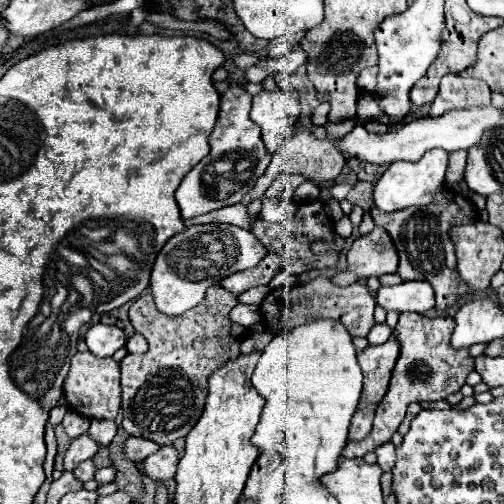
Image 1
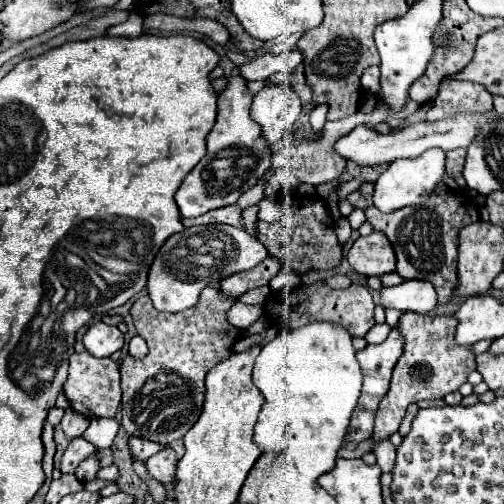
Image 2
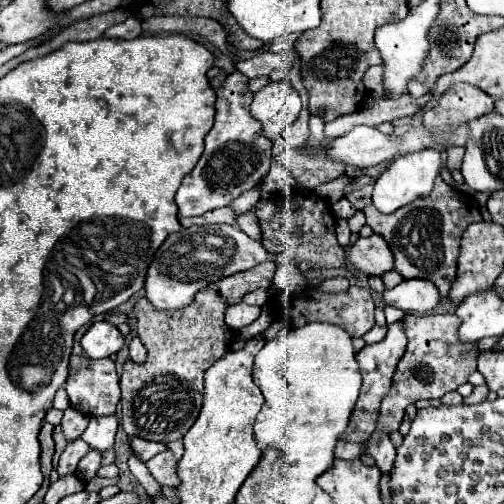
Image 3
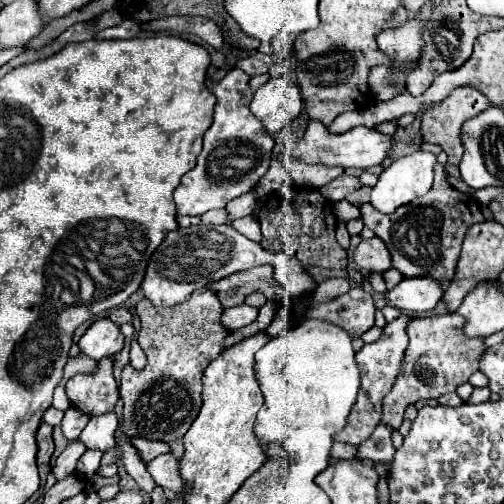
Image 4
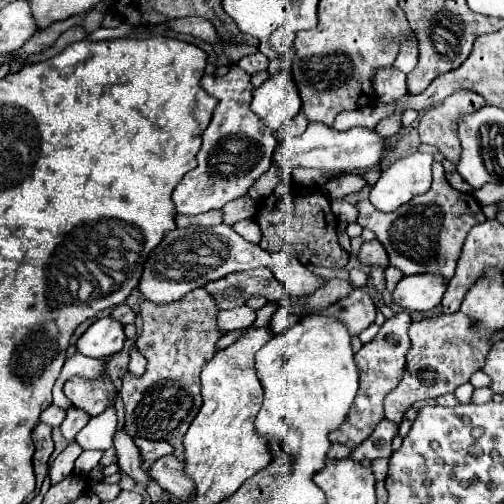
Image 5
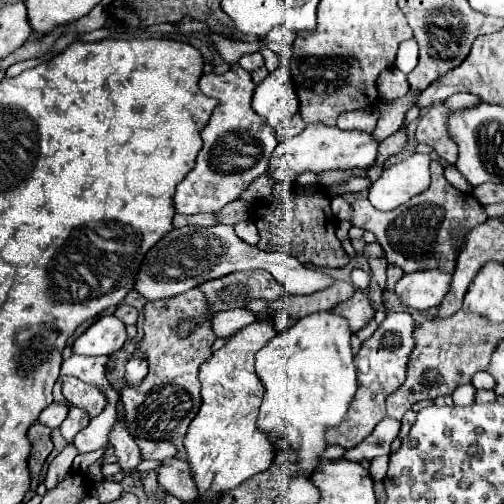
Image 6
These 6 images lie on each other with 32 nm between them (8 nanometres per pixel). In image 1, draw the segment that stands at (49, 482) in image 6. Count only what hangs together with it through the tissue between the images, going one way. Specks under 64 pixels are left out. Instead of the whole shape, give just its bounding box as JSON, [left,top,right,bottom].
[64,434,98,472]

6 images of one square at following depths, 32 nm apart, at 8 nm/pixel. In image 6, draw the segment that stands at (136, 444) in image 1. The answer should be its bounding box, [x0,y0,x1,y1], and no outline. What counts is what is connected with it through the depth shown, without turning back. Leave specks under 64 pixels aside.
[136,440,176,460]

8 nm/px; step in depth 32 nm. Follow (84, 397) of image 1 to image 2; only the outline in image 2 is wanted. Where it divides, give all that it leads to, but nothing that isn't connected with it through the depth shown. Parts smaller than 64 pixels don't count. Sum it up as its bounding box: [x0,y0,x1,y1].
[64,352,120,418]

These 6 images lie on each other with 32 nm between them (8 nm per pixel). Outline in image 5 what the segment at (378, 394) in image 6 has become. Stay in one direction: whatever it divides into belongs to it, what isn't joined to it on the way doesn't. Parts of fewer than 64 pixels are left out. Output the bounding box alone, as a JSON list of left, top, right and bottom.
[328,312,412,448]

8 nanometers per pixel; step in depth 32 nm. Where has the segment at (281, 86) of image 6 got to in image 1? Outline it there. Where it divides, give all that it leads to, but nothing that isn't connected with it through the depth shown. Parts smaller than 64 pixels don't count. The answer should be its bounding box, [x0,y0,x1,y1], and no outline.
[250,88,300,154]

